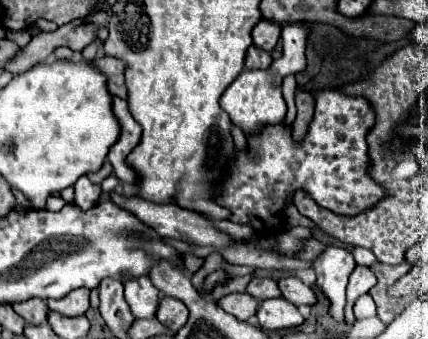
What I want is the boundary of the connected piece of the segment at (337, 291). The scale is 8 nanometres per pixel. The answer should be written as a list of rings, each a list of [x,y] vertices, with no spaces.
[[[326,246],[322,256],[314,260],[316,270],[316,284],[330,300],[332,316],[342,322],[344,320],[344,306],[346,306],[346,284],[356,268],[352,254],[346,248]]]

